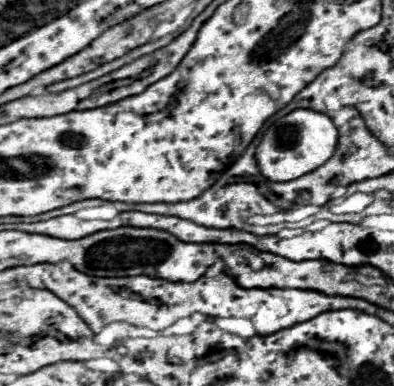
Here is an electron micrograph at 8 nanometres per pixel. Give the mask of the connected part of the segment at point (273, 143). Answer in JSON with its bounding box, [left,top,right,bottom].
[256,110,338,182]

